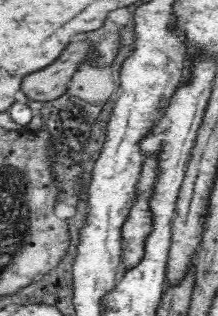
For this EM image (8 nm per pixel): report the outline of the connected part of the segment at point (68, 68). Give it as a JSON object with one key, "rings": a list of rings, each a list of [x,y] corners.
{"rings":[[[79,39],[66,45],[63,55],[59,55],[51,65],[41,71],[27,73],[21,83],[21,92],[31,101],[53,101],[66,92],[66,85],[71,81],[78,61],[83,58],[97,61],[92,47]]]}

